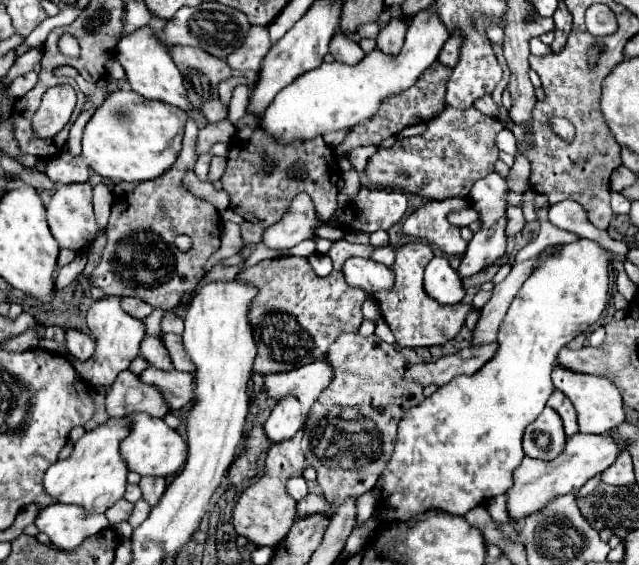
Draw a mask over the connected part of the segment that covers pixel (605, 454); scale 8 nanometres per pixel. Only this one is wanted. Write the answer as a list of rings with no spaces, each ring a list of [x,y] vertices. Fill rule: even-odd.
[[[576,433],[572,439],[566,441],[566,449],[550,463],[524,457],[520,467],[514,471],[514,487],[508,491],[508,513],[514,521],[524,521],[526,515],[540,511],[550,499],[564,495],[564,493],[578,493],[580,487],[594,475],[608,469],[608,465],[618,457],[622,447],[618,441],[606,435],[582,435]]]

